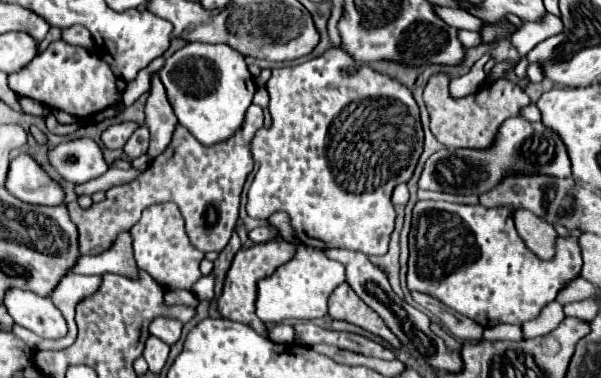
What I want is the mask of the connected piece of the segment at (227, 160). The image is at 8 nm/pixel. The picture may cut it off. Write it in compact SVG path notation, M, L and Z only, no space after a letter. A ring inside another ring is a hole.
M252 103L248 107L248 111L246 111L246 121L244 121L242 129L234 137L230 137L228 141L216 143L212 147L200 145L190 135L190 131L186 131L182 125L178 125L176 131L174 131L174 137L172 137L170 147L162 155L158 155L150 163L150 167L138 179L134 179L130 183L124 183L124 185L112 187L106 192L105 200L102 203L94 203L90 209L82 209L76 201L70 201L68 203L68 213L70 213L72 223L78 229L78 245L80 245L80 251L84 255L98 255L102 251L108 251L114 245L114 239L122 231L128 231L138 221L142 209L146 209L148 205L154 205L158 201L172 201L172 203L178 205L178 209L180 209L180 213L184 215L184 221L186 221L188 239L190 239L190 243L196 249L200 249L200 251L222 251L226 247L226 243L230 241L230 235L234 231L234 225L238 221L240 193L242 193L242 187L244 187L244 181L246 181L248 173L254 167L250 143L254 139L254 133L262 127L262 121L264 121L262 107Z

